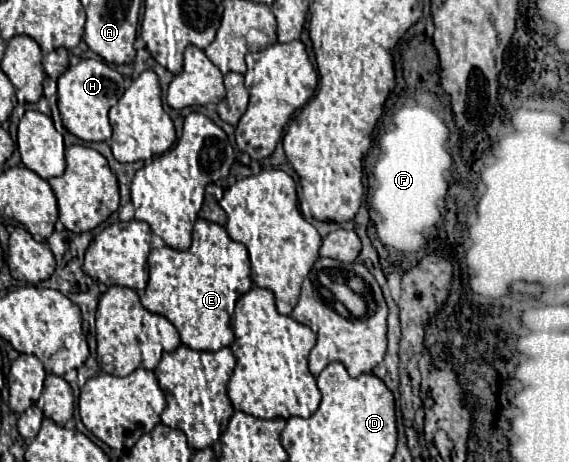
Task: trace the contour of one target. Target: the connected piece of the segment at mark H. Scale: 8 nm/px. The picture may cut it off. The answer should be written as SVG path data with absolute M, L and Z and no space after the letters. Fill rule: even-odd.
M93 58L79 60L75 66L69 66L67 72L61 74L57 80L57 98L59 98L57 104L63 126L85 142L109 140L111 132L109 132L107 112L123 92L125 92L125 82L117 70L109 68L101 60L93 60Z

